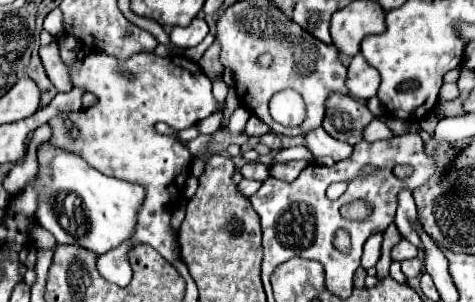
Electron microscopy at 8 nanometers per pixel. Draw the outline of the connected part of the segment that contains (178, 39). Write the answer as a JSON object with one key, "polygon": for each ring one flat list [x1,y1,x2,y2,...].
{"polygon":[[195,17,191,21,191,25,187,25,187,27,173,27,173,31,171,31,171,43,177,45,177,47,183,47,183,49,195,47,195,45,199,45,205,39,207,33,209,33,207,23,203,19]]}

